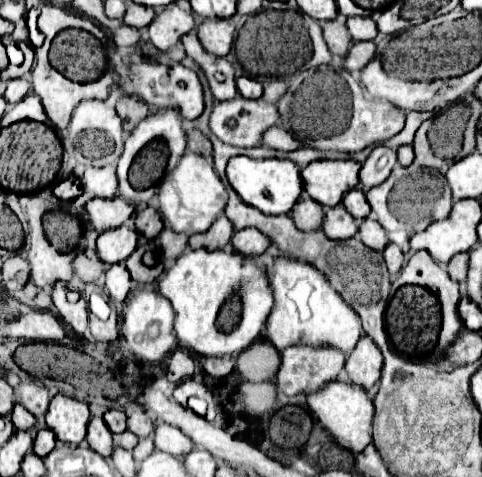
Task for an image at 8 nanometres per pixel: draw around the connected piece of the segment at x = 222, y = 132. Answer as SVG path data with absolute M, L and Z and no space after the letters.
M237 94L233 100L227 102L215 102L213 114L211 114L211 132L225 144L241 146L241 148L255 148L261 146L261 138L265 130L275 126L279 122L279 110L277 104L259 100L247 100L241 94Z

